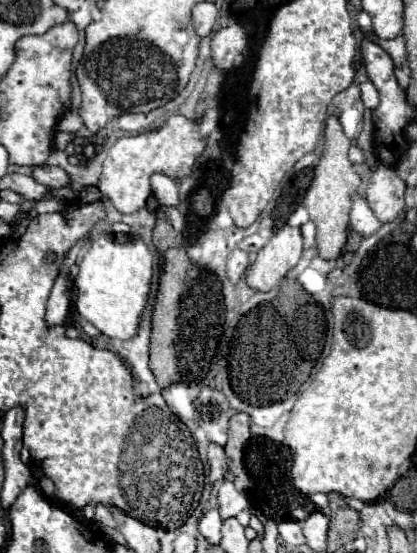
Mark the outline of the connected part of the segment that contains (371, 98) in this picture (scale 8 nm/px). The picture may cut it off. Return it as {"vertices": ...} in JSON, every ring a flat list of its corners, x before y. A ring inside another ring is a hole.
{"vertices":[[360,83,360,91,362,91,362,101,368,109,376,109,378,107,378,93,376,87,372,83]]}

